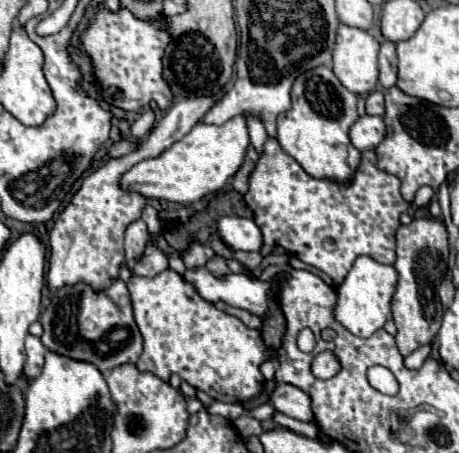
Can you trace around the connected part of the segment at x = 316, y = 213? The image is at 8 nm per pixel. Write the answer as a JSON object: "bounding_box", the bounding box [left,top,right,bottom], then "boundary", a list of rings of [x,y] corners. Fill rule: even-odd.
{"bounding_box":[244,139,410,287],"boundary":[[[268,139],[264,145],[264,153],[260,155],[252,175],[250,175],[250,189],[244,195],[244,201],[248,207],[254,211],[254,221],[260,225],[260,231],[264,233],[264,249],[262,255],[268,255],[274,245],[282,245],[288,253],[296,255],[300,261],[320,269],[326,273],[332,281],[334,287],[338,287],[348,271],[352,269],[352,263],[360,255],[368,255],[380,263],[392,265],[396,259],[396,249],[394,249],[394,233],[400,227],[400,215],[410,207],[402,195],[400,195],[400,179],[392,177],[380,169],[376,169],[376,155],[374,151],[364,151],[362,153],[362,163],[352,177],[350,185],[336,185],[326,179],[314,179],[306,175],[306,171],[282,151],[276,139]],[[332,239],[334,249],[328,251],[324,247],[324,241]]]}

